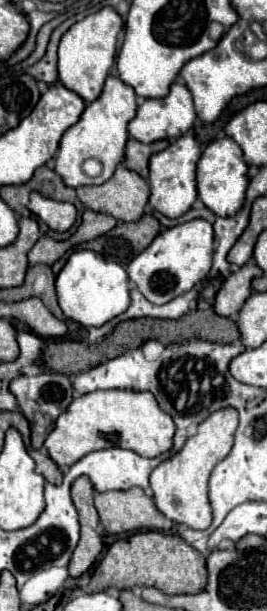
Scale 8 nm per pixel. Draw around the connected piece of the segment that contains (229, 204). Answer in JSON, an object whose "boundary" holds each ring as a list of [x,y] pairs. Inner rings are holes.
{"boundary":[[[220,138],[214,140],[206,146],[198,170],[196,170],[196,182],[198,182],[198,196],[206,204],[208,210],[212,210],[218,216],[234,216],[240,212],[246,196],[246,186],[248,186],[248,164],[242,158],[242,150],[234,140],[230,138]]]}

